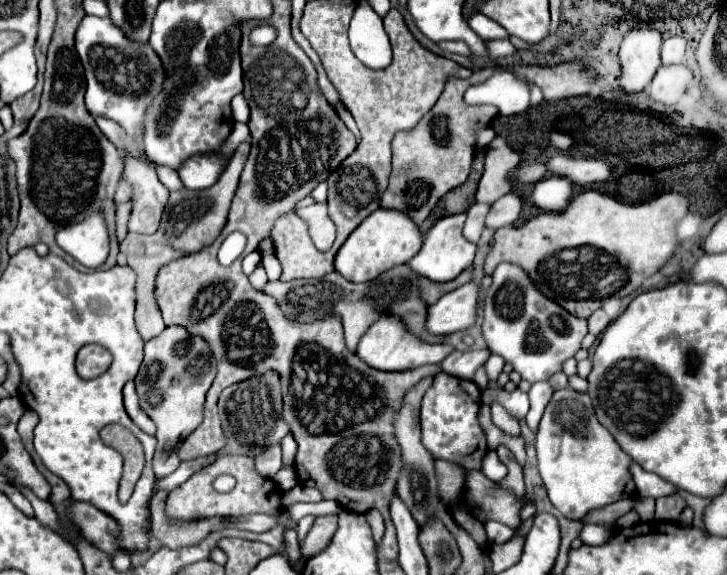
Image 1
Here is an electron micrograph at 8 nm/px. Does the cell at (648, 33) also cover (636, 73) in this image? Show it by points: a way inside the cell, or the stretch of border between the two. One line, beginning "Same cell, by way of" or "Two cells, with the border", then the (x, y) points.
Same cell, by way of (645, 53)

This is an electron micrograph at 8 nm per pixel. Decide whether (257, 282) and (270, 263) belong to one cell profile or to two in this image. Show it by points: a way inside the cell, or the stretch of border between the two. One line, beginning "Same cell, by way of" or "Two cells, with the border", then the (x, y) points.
Two cells, with the border (261, 264), (264, 267), (268, 279), (270, 281)

